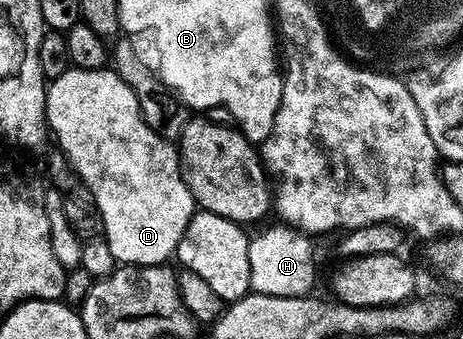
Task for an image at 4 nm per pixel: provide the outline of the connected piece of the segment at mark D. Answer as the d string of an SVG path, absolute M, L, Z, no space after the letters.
M70 66L69 71L63 73L63 77L48 80L45 88L45 121L52 138L53 135L57 138L58 143L56 144L59 146L59 150L69 160L69 166L75 172L76 178L85 182L85 187L89 190L89 195L93 198L98 213L101 214L101 223L105 226L103 237L107 241L107 245L111 245L111 253L117 258L118 264L134 267L155 267L164 264L169 259L172 260L179 241L183 237L191 217L195 214L195 204L181 170L181 156L178 148L170 140L165 139L162 135L157 135L149 128L147 121L141 116L137 94L131 89L131 85L127 85L127 81L119 78L116 70L113 69L96 71L95 69L79 69Z

